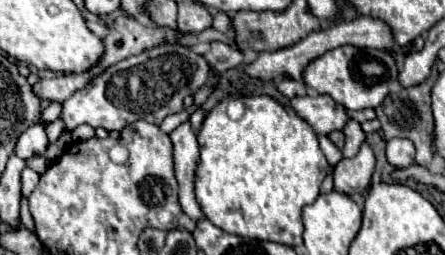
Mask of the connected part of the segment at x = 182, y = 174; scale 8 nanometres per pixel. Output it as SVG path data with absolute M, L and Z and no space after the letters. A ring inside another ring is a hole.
M183 122L177 130L173 130L171 142L175 148L175 176L179 184L179 204L189 218L201 220L203 212L193 192L195 190L195 166L199 162L199 144L197 144L195 132L191 130L191 124Z

